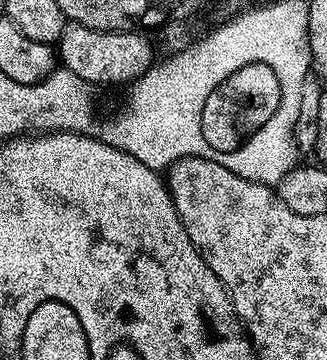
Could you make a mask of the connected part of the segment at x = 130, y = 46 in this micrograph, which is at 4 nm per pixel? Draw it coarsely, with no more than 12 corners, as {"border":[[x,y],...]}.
{"border":[[70,23],[59,41],[68,71],[124,86],[155,63],[140,31]]}

